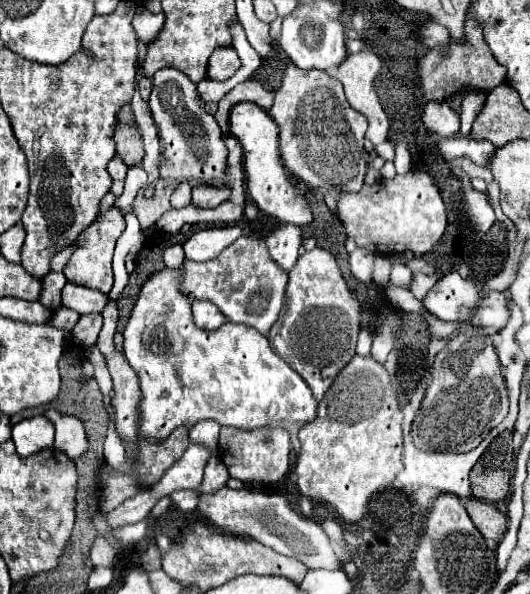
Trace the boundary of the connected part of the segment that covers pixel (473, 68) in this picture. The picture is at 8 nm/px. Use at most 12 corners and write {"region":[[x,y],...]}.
{"region":[[479,26],[447,58],[419,58],[425,100],[447,100],[465,86],[485,92],[505,82]]}

